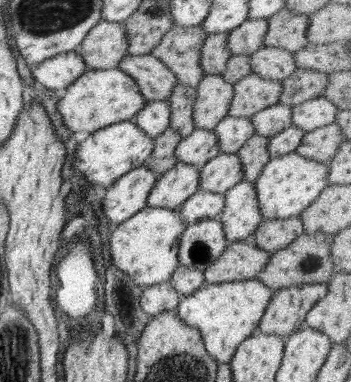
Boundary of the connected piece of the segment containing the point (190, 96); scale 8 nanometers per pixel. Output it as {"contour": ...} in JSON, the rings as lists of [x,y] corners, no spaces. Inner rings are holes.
{"contour":[[[176,85],[167,98],[170,103],[170,129],[181,137],[188,136],[195,129],[193,106],[196,102],[196,89],[192,86]]]}

